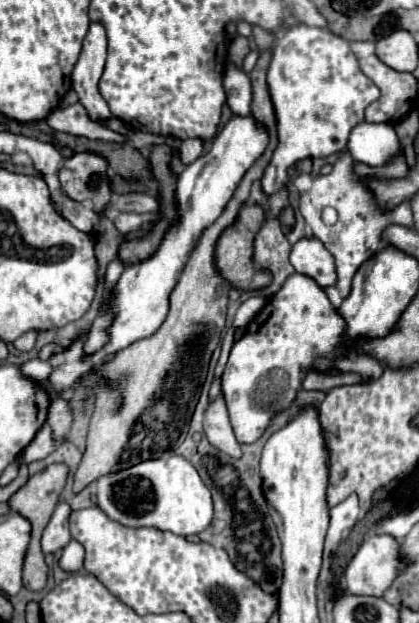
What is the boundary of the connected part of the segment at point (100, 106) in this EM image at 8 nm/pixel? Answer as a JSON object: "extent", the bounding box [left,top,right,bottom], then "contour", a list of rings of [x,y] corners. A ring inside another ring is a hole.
{"extent":[71,21,111,121],"contour":[[[93,21],[89,25],[89,33],[85,35],[83,49],[71,79],[73,79],[73,89],[79,95],[79,101],[87,109],[89,117],[95,121],[111,119],[109,107],[99,93],[99,79],[105,69],[105,53],[107,53],[105,27],[99,21]]]}

